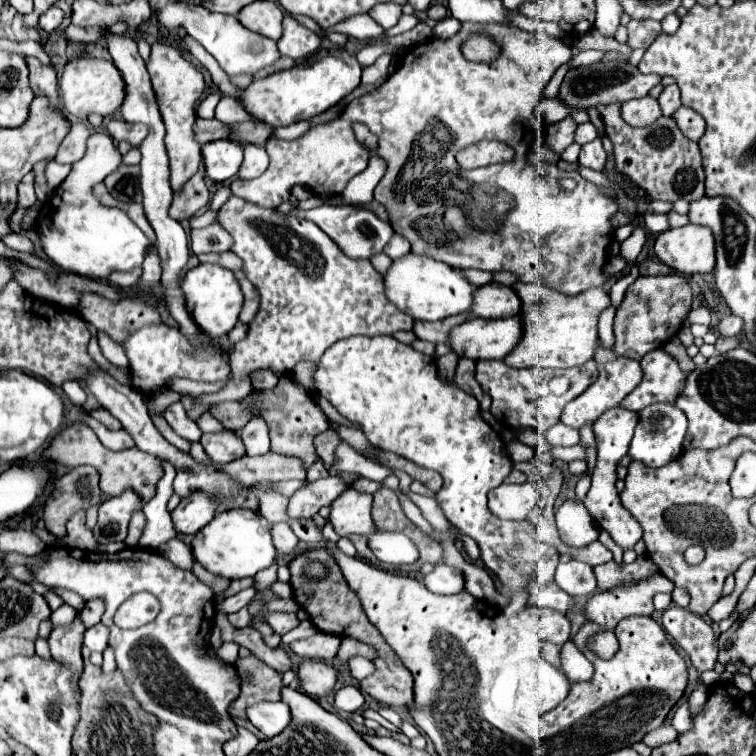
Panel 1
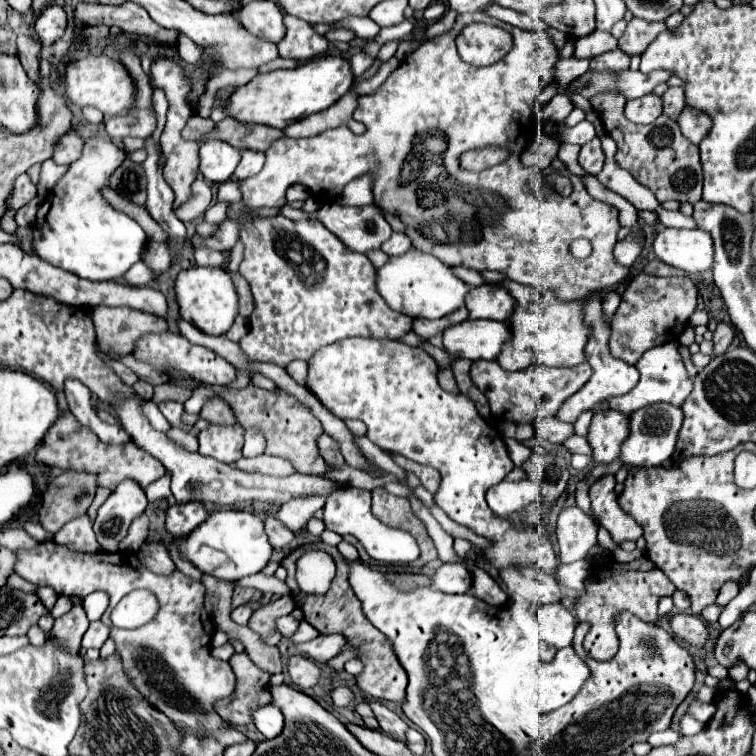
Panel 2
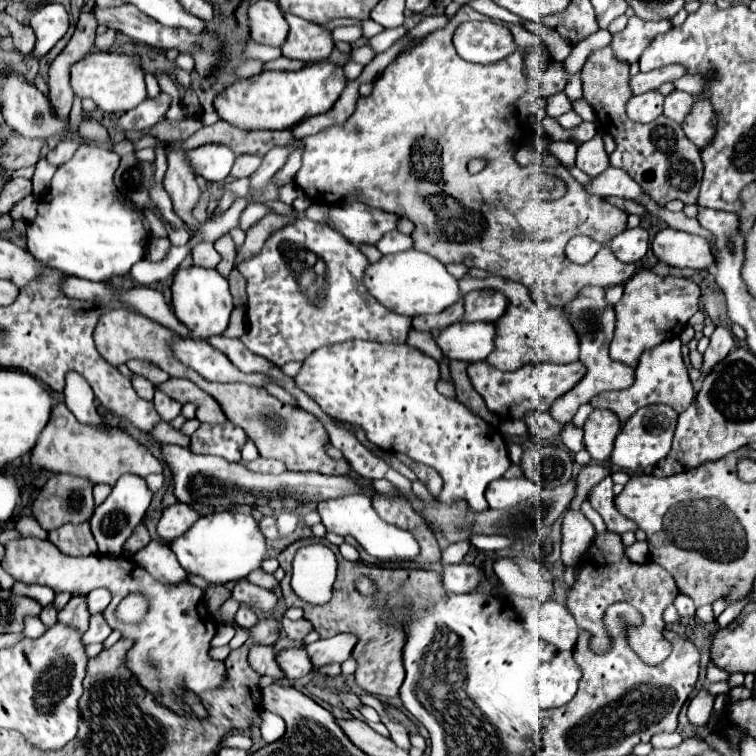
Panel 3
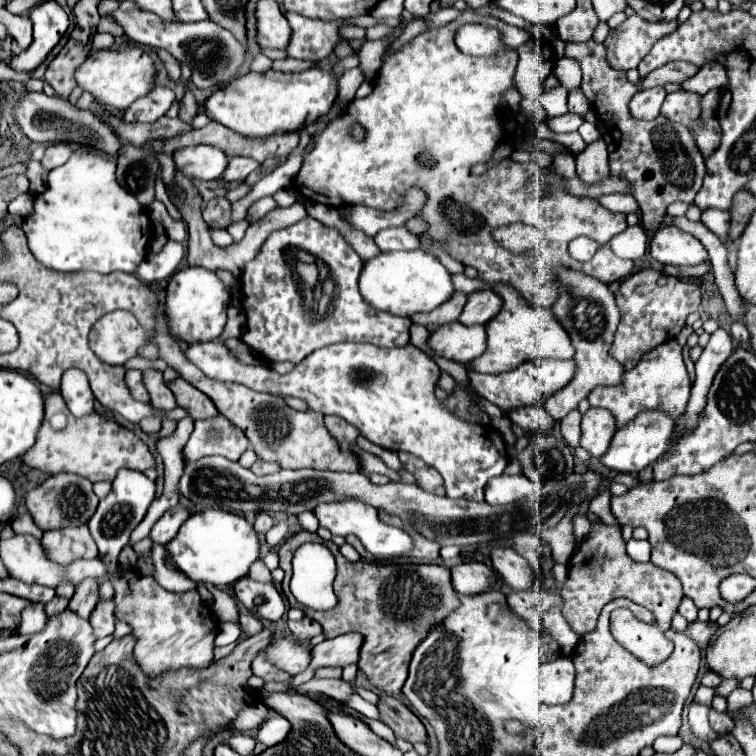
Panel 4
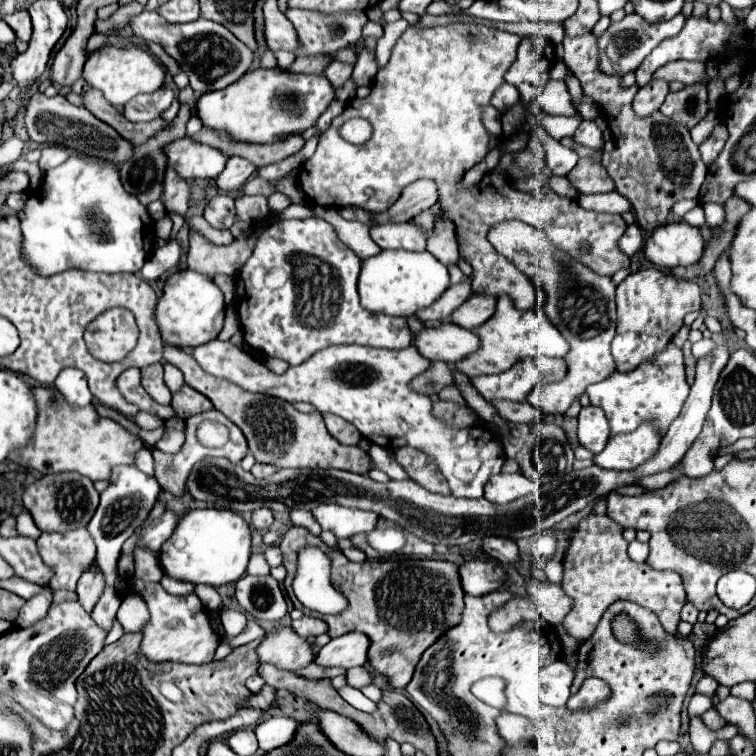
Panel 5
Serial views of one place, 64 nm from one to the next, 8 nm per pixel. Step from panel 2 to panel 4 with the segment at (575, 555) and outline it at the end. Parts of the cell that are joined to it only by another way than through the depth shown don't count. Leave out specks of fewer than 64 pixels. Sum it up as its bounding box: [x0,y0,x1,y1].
[572,514,592,548]

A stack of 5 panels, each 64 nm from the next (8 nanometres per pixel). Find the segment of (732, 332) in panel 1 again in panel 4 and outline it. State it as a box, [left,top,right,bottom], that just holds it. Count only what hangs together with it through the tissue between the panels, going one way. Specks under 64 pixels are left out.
[684,328,734,426]

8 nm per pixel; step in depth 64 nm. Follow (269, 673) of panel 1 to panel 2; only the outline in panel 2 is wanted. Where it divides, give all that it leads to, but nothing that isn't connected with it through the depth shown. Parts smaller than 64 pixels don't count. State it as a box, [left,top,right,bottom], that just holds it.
[216,654,272,726]

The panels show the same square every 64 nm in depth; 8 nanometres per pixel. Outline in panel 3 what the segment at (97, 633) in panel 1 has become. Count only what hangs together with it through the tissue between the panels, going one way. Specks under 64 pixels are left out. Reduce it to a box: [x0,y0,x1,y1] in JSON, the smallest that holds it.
[82,614,110,644]

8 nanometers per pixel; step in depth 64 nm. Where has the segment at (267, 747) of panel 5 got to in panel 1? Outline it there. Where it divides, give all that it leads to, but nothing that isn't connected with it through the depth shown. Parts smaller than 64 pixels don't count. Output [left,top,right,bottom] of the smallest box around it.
[246,700,292,738]

